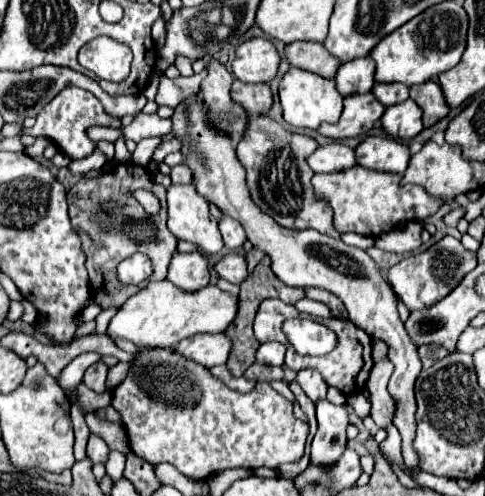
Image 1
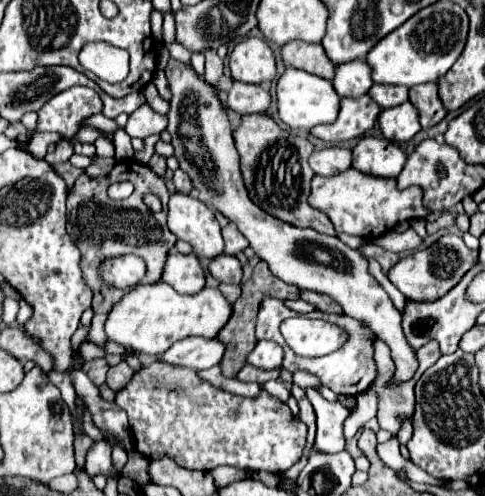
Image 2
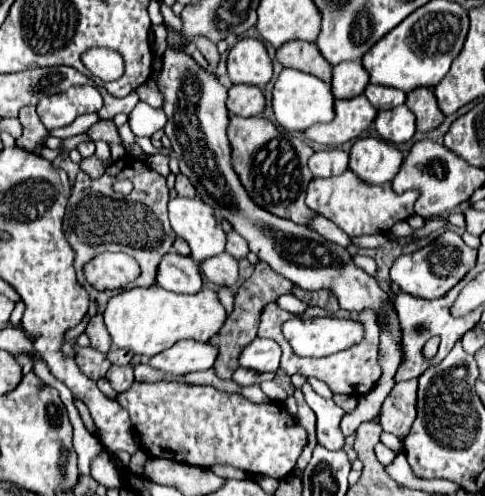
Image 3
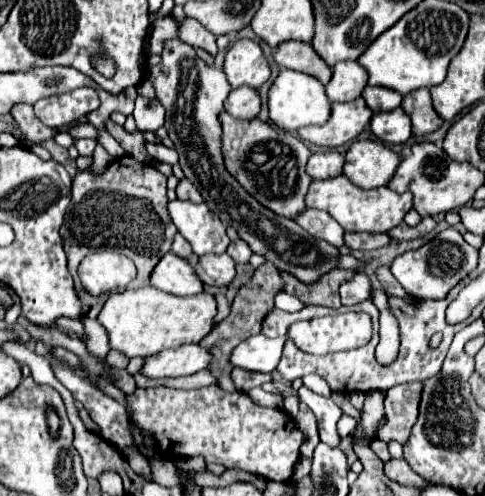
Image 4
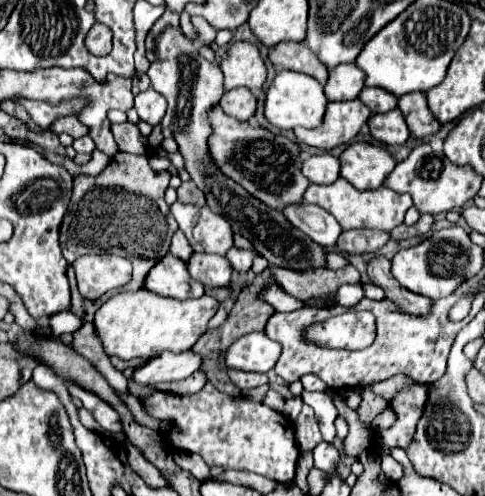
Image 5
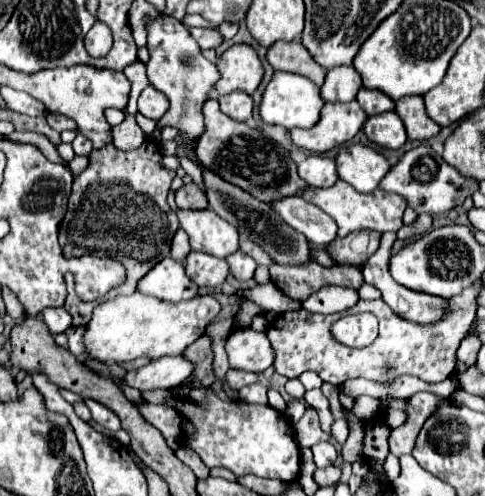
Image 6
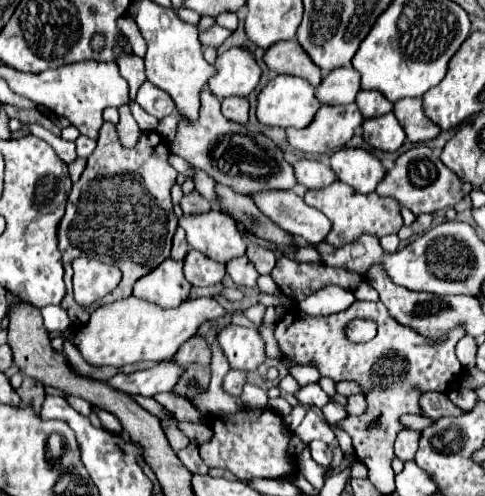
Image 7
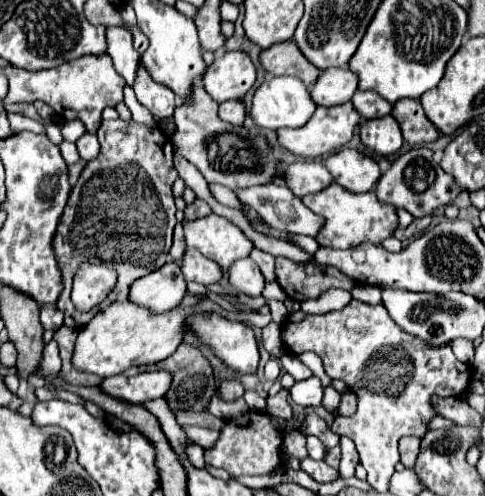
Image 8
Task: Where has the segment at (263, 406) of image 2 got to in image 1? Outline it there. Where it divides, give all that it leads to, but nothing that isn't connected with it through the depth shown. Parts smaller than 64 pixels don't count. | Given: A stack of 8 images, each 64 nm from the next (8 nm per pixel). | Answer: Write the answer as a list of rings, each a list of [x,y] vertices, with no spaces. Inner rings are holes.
[[[142,350],[130,364],[126,380],[114,390],[112,406],[124,416],[124,428],[134,454],[150,464],[170,462],[188,478],[208,478],[226,468],[254,470],[266,466],[278,470],[282,464],[302,458],[308,438],[308,424],[292,414],[292,402],[272,390],[268,382],[258,382],[252,392],[240,394],[212,378],[200,364],[172,356],[172,350]]]

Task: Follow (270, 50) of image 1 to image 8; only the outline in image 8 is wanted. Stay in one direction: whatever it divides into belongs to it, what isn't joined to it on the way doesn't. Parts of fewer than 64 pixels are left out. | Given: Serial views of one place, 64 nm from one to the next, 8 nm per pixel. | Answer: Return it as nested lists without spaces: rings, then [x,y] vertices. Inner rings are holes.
[[[224,52],[216,56],[204,72],[204,90],[218,104],[224,100],[242,100],[256,80],[256,68],[244,52]]]

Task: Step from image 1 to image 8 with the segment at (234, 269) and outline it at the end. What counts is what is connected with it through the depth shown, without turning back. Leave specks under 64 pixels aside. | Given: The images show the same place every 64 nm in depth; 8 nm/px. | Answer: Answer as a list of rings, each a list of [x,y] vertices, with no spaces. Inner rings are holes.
[[[188,248],[184,258],[182,258],[182,274],[186,280],[198,282],[202,286],[214,284],[222,278],[222,270],[214,260],[208,260],[200,252]]]

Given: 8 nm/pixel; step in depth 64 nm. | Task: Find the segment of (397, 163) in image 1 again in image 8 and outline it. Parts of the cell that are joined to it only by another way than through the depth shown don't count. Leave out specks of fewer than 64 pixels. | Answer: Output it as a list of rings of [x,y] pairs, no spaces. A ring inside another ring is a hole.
[[[340,150],[330,154],[326,158],[326,168],[336,184],[354,194],[372,190],[380,178],[378,164],[358,150]]]

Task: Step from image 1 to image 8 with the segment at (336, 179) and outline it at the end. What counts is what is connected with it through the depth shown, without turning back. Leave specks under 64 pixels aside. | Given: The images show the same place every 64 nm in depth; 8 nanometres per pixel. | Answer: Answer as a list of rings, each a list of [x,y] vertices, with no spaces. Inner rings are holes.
[[[330,184],[318,194],[304,196],[302,202],[318,216],[324,218],[324,226],[318,232],[316,240],[320,246],[328,248],[354,248],[360,246],[362,242],[372,242],[372,244],[382,244],[392,230],[398,224],[396,210],[390,204],[380,204],[374,192],[364,192],[364,194],[352,194],[344,188],[338,188],[338,184]]]

